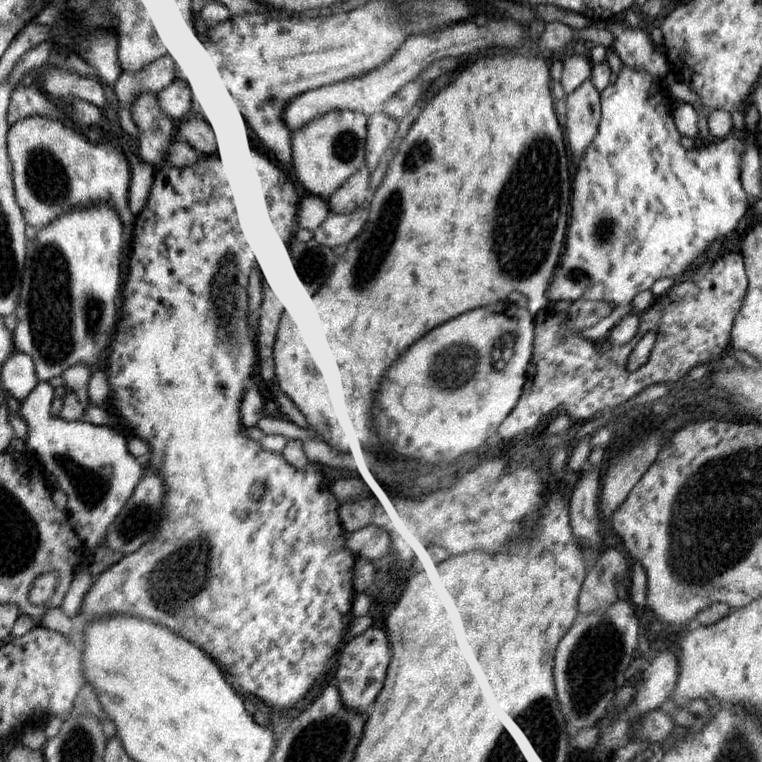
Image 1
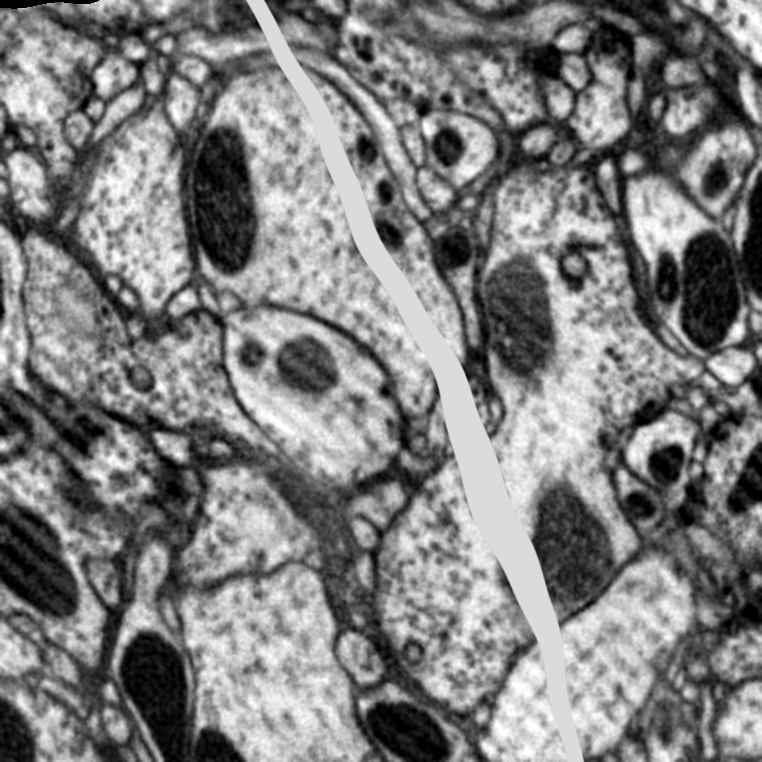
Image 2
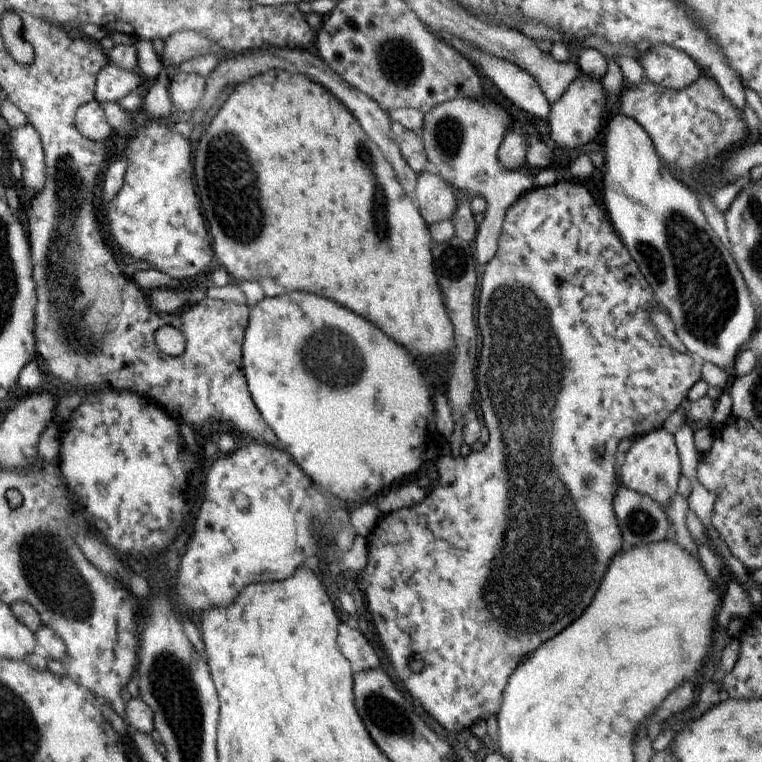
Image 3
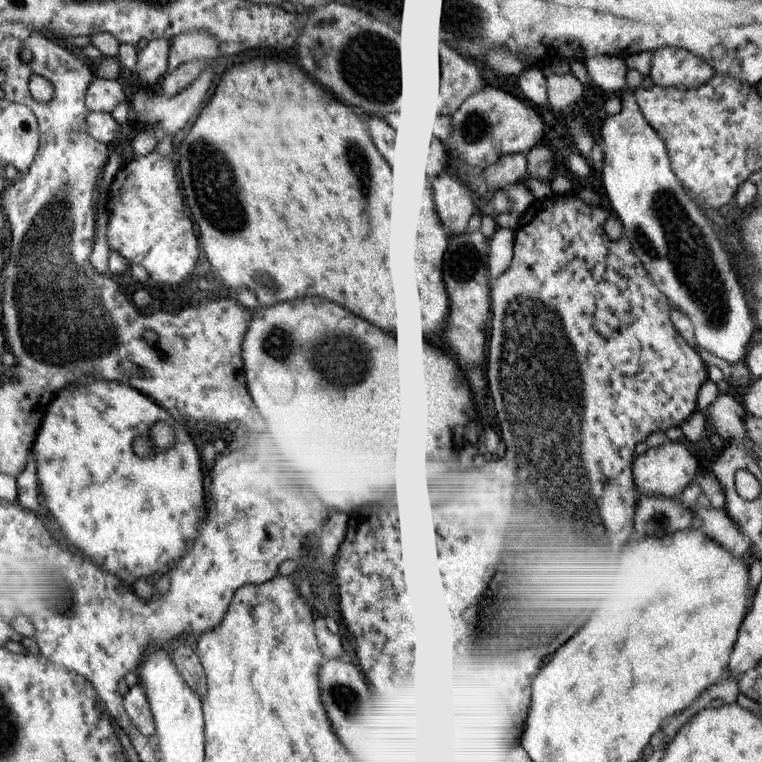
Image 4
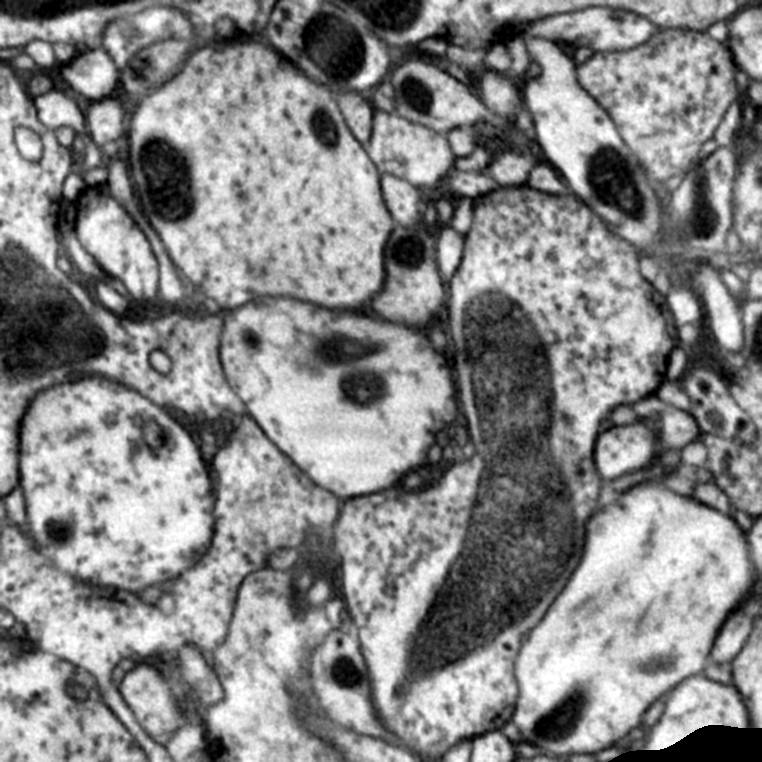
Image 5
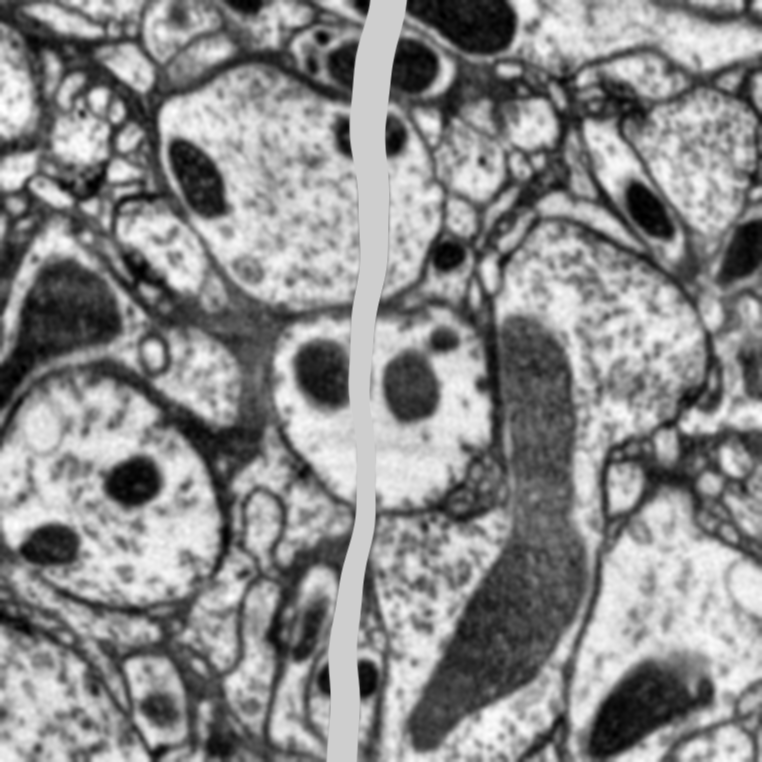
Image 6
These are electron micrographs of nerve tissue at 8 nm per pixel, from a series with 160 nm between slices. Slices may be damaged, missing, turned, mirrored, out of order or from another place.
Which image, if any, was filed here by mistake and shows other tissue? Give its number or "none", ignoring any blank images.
none

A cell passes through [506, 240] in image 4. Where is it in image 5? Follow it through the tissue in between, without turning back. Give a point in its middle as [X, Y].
[449, 245]

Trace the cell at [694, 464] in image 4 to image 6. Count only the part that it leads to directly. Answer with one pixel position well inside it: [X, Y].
[625, 483]

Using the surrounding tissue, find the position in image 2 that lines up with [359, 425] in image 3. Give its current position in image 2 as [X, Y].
[347, 429]

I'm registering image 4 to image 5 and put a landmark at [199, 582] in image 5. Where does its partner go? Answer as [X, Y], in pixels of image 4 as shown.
[197, 592]

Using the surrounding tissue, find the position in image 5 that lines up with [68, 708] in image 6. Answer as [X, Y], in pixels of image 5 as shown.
[68, 728]

